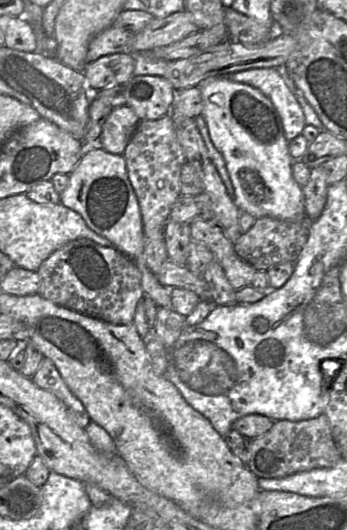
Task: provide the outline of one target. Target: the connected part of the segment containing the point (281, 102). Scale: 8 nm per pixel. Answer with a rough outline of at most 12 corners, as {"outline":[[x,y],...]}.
{"outline":[[276,68],[227,76],[270,98],[285,132],[295,138],[307,123],[301,105]]}

